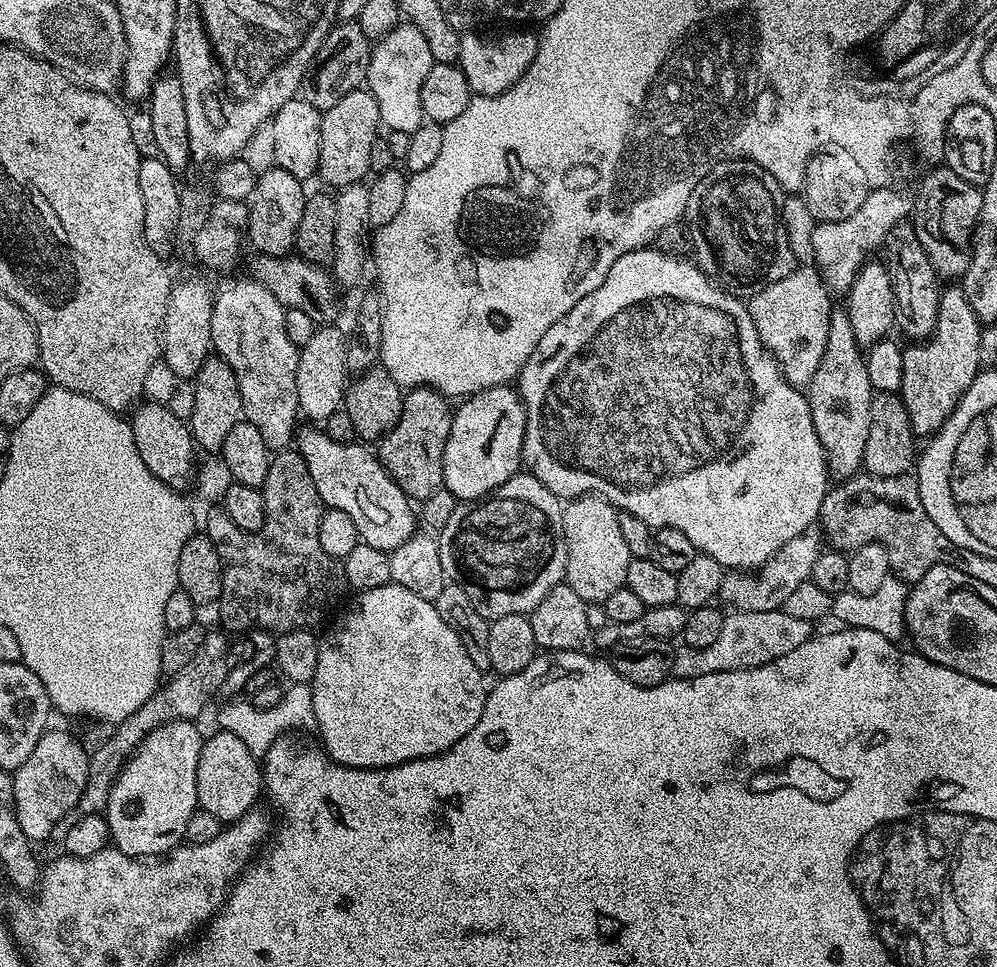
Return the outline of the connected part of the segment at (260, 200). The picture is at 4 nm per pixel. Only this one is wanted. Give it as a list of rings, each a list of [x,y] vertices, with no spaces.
[[[275,166],[261,171],[250,197],[246,236],[252,239],[256,252],[270,256],[285,256],[293,251],[298,234],[298,222],[302,222],[305,185],[297,176]]]

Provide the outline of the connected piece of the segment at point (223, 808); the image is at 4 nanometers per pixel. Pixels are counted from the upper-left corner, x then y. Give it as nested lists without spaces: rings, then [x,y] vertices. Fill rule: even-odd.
[[[224,729],[216,732],[205,739],[203,748],[199,752],[198,773],[195,774],[197,805],[203,811],[218,818],[222,824],[235,823],[257,805],[255,802],[258,794],[261,795],[263,787],[262,772],[257,757],[237,735]]]

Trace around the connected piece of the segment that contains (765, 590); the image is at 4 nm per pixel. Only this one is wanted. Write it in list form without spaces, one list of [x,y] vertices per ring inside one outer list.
[[[816,530],[790,538],[790,542],[783,544],[765,564],[761,564],[755,574],[748,570],[729,571],[720,586],[722,600],[729,604],[729,609],[738,612],[775,612],[783,609],[787,595],[811,577],[814,562],[818,562],[818,554],[825,548],[825,537]]]

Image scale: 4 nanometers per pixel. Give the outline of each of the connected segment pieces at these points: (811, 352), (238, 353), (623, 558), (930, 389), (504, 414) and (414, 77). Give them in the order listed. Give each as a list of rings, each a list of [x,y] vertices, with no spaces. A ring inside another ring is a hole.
[[[812,266],[796,267],[786,278],[767,284],[758,295],[751,297],[750,311],[756,333],[779,364],[784,379],[795,388],[807,389],[814,378],[814,370],[818,370],[830,334],[830,318],[834,311],[831,298],[829,289],[824,287],[824,279]]]
[[[256,278],[236,280],[229,288],[223,291],[221,289],[215,297],[212,308],[213,337],[228,336],[221,342],[218,352],[223,359],[228,361],[228,365],[232,367],[236,375],[244,407],[243,419],[257,428],[258,434],[262,434],[262,442],[266,442],[270,450],[284,450],[293,443],[298,432],[296,416],[301,415],[296,381],[300,353],[294,346],[294,342],[286,338],[285,311],[285,307],[275,300],[271,290]]]
[[[582,496],[571,501],[572,505],[564,508],[564,537],[568,551],[566,583],[572,587],[574,594],[589,602],[603,602],[614,594],[614,590],[625,587],[624,579],[628,564],[633,560],[626,541],[622,538],[622,529],[618,527],[618,509],[602,496]]]
[[[945,287],[940,294],[938,322],[931,336],[923,342],[912,342],[904,348],[904,369],[899,393],[910,414],[910,426],[917,437],[928,438],[940,431],[965,390],[981,371],[980,319],[966,298],[963,287]]]
[[[512,386],[486,388],[483,392],[467,397],[452,417],[452,429],[444,451],[444,487],[456,496],[457,501],[467,502],[487,497],[498,486],[502,486],[522,468],[524,455],[524,427],[526,410],[520,400],[519,391]]]
[[[401,22],[390,34],[386,34],[372,49],[372,61],[368,67],[367,87],[378,102],[380,123],[393,132],[413,132],[425,123],[420,91],[426,74],[433,66],[430,46],[422,38],[422,30],[413,24]]]

